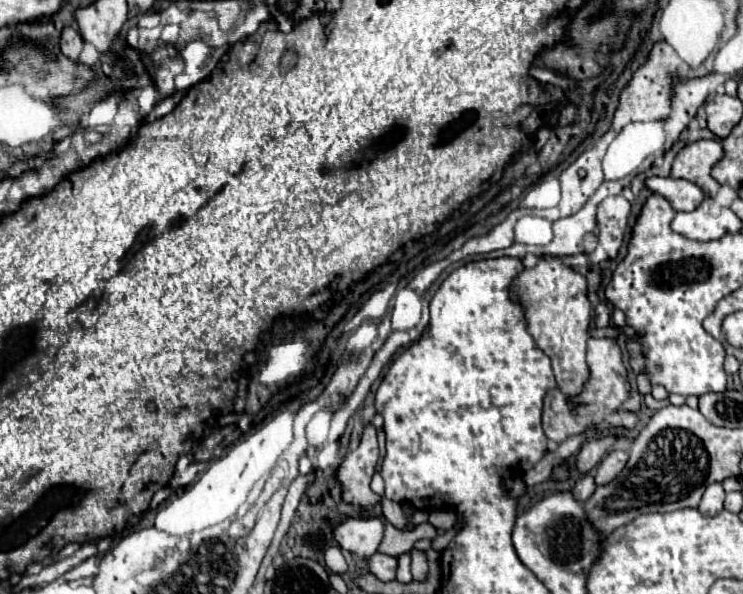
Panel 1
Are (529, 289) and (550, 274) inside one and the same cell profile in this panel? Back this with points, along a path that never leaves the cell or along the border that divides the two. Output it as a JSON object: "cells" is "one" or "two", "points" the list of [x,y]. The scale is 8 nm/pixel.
{"cells":"one","points":[[541,291]]}

